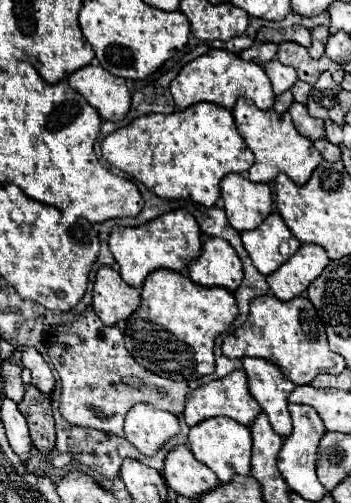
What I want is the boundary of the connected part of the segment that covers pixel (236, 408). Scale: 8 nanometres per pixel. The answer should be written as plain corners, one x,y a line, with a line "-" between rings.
236,370
224,378
212,380
206,386
196,388
194,392
188,394
186,398
186,408
184,408
184,420
188,426
196,426
198,422
212,418
212,416
228,416
244,426
250,426
254,422
254,418
262,412
260,404
254,400
254,396
248,390
248,382
246,382
246,374
244,370

